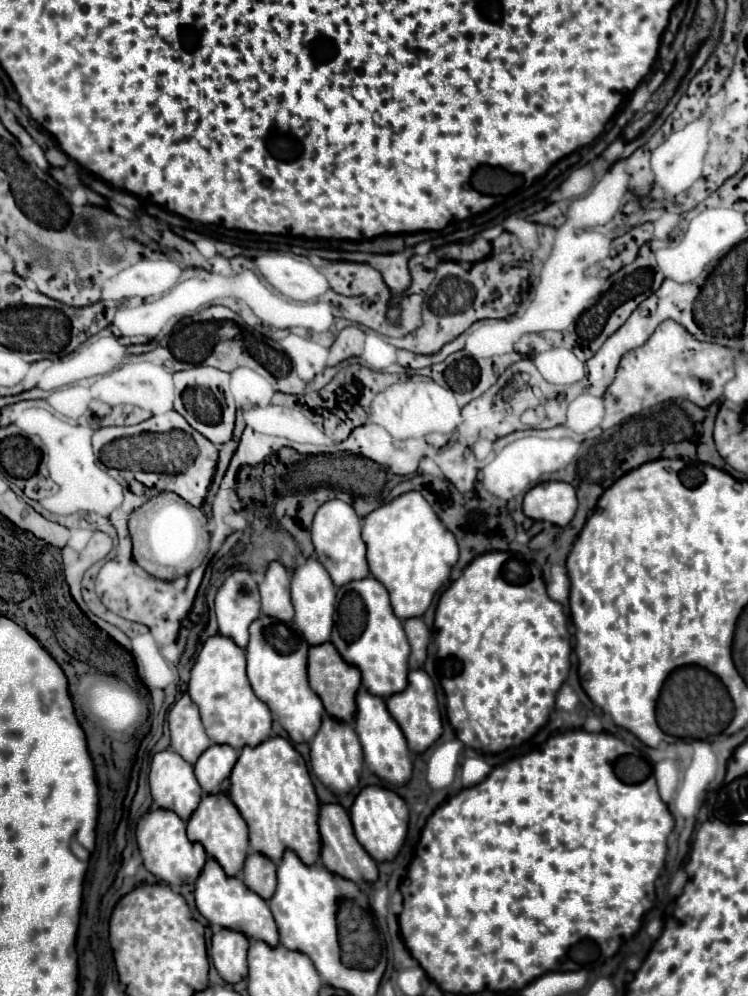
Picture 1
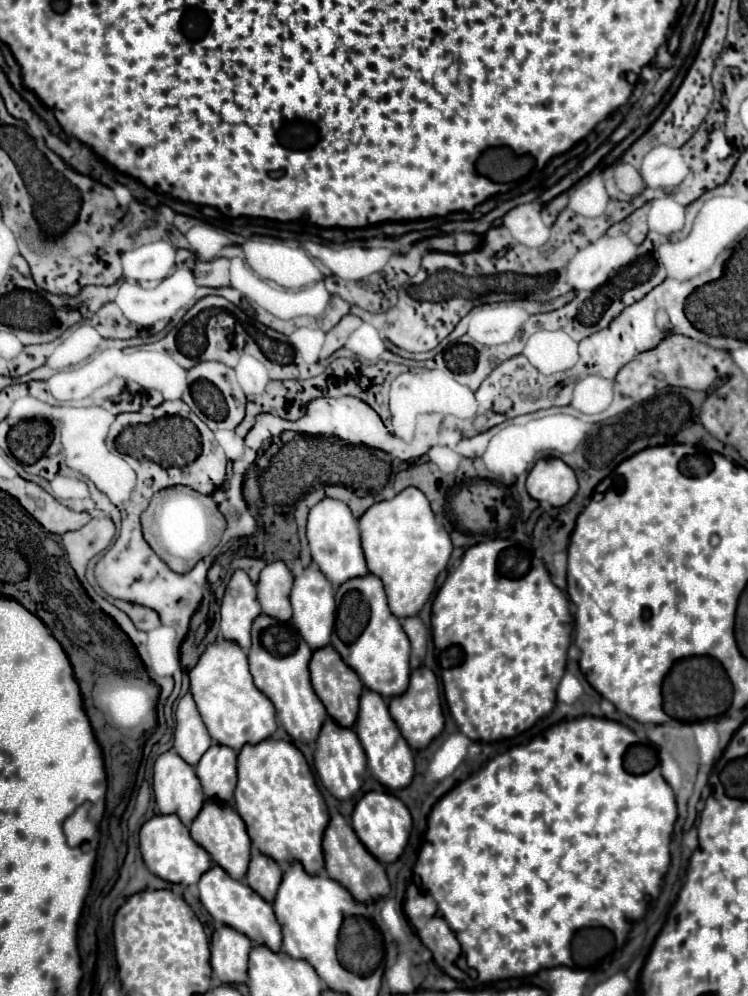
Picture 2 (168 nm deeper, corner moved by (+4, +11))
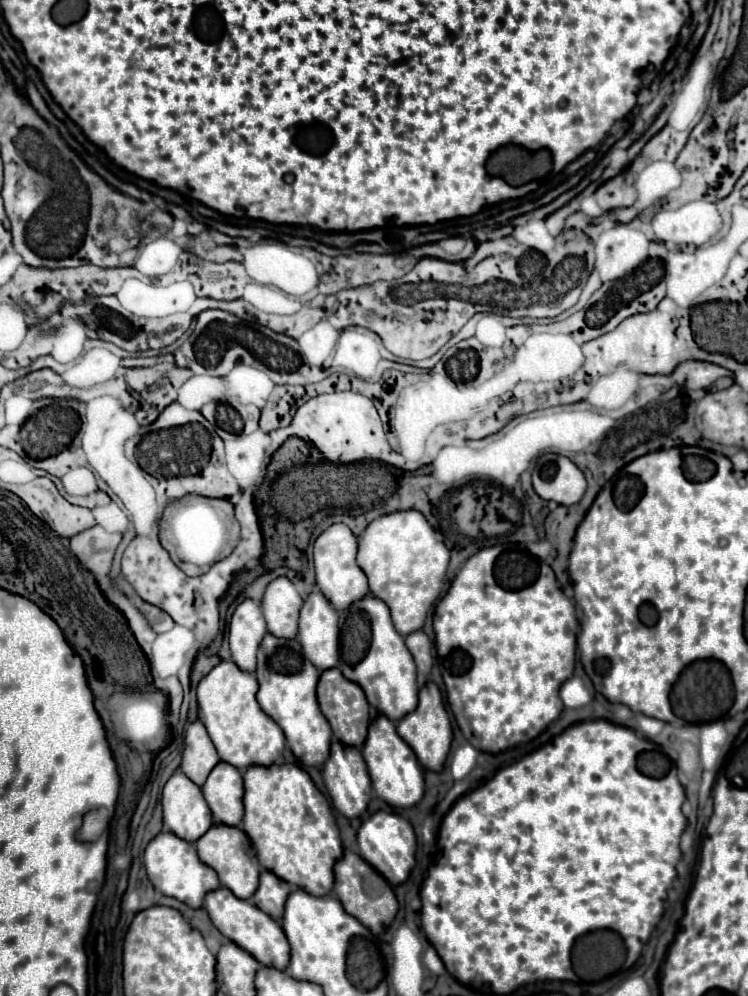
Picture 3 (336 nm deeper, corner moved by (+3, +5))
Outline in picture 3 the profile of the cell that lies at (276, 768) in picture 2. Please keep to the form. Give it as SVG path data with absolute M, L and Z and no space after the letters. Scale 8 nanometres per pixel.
M291 762L249 766L243 774L243 832L251 838L259 864L281 880L303 888L313 896L333 890L333 864L341 858L339 830L325 796L317 796L309 774Z

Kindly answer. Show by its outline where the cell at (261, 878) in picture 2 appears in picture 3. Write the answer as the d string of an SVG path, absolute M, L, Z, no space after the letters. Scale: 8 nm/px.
M263 870L261 876L259 876L259 888L255 890L255 894L251 896L251 902L265 910L271 918L279 920L281 914L283 914L283 904L285 904L285 898L289 896L291 892L291 886L277 878L273 872L269 870Z

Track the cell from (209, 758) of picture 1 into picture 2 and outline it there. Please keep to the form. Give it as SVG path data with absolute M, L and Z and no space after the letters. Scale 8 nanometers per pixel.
M220 744L210 746L196 766L196 776L204 788L204 794L216 802L232 802L234 788L238 782L236 776L236 752Z

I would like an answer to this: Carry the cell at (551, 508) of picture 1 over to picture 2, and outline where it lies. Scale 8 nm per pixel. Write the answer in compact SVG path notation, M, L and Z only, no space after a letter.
M542 458L530 470L526 488L534 500L564 506L578 492L578 480L574 470L560 458Z

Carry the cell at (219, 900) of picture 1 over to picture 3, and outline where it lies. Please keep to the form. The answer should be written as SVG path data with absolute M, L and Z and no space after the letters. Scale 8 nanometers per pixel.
M221 886L217 890L211 890L205 896L205 904L203 906L207 908L209 918L215 924L215 928L223 936L233 940L237 946L247 950L255 960L259 960L265 966L279 968L279 970L287 968L287 964L289 964L289 942L287 942L281 926L269 914L265 914L263 910L253 906L253 902L241 900L229 888Z

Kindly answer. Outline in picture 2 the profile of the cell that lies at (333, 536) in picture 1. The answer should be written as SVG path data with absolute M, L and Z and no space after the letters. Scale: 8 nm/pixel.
M324 498L318 502L308 516L308 542L314 564L328 576L330 584L338 588L340 584L360 578L368 574L364 552L360 548L360 532L358 532L358 520L352 516L350 508L334 498Z

